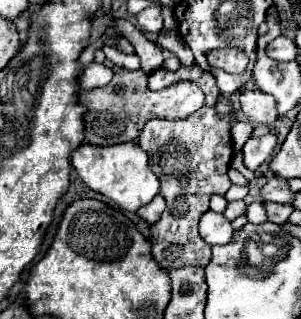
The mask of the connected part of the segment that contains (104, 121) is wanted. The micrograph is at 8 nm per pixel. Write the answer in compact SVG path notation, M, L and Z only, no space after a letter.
M122 68L114 74L112 82L102 88L94 88L90 92L80 94L80 102L88 106L86 112L86 140L94 146L112 146L122 142L132 142L140 136L144 124L158 116L166 120L180 120L188 114L194 114L204 104L204 92L194 82L174 82L172 86L152 92L146 86L146 72L136 70L130 72Z

